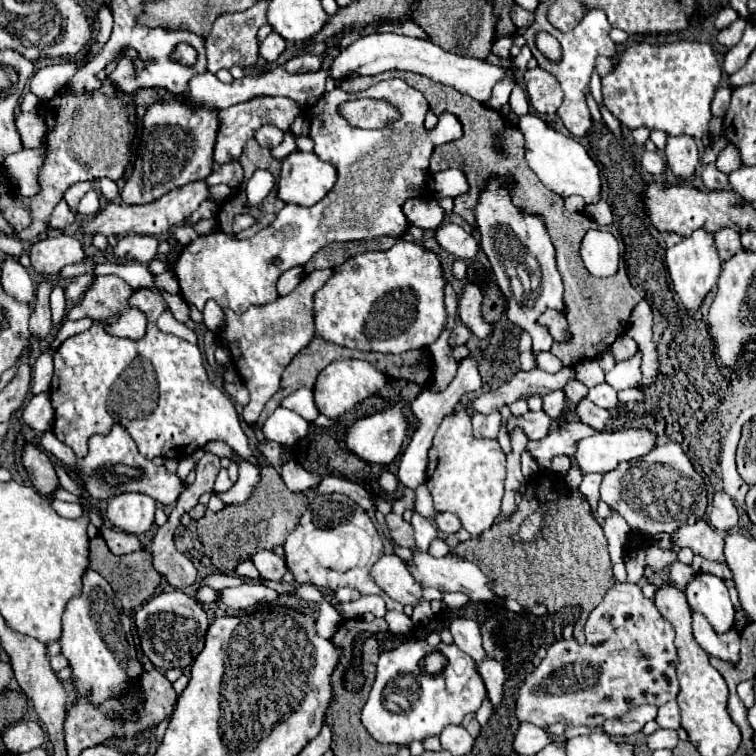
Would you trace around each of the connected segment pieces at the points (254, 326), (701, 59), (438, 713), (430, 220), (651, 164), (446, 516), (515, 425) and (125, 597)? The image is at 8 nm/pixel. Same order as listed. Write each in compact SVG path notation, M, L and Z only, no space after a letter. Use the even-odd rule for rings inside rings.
M334 269L304 275L300 285L290 295L278 297L274 303L268 305L252 307L246 313L234 313L224 309L226 321L222 331L218 333L218 341L232 353L234 367L250 391L250 403L242 411L242 421L246 421L248 425L256 423L266 401L278 391L280 377L284 369L290 365L290 361L316 339L312 299L314 293L320 291L332 275Z
M638 41L618 55L614 71L602 79L602 95L606 109L628 129L650 127L666 135L684 133L702 139L710 131L710 103L720 77L722 69L708 43L678 41L654 45Z
M404 641L380 655L376 681L362 709L362 725L380 743L408 747L412 741L440 735L448 725L462 725L468 713L478 711L484 697L486 687L476 671L476 663L456 645L440 643L430 647L426 641ZM432 651L440 651L448 659L440 675L426 675L420 669L420 661Z
M432 197L410 199L404 205L404 215L408 221L420 229L436 229L444 221L444 213Z
M644 151L642 153L642 159L640 159L640 165L646 173L650 175L662 175L664 169L666 169L666 163L662 159L660 153L652 153L652 151Z
M438 513L434 521L442 533L456 533L462 529L462 523L454 513Z
M528 411L526 415L522 417L510 417L506 421L506 431L508 435L514 431L514 429L522 429L530 439L542 439L546 437L546 431L552 427L552 419L548 419L548 415L544 415L544 411Z
M96 537L96 539L90 541L88 561L90 561L90 569L98 571L110 583L110 587L114 589L116 597L122 601L122 607L126 611L132 611L132 609L140 607L144 601L148 601L154 595L154 591L156 591L156 587L158 587L158 583L162 579L154 571L154 567L152 567L152 555L148 551L138 551L138 553L116 557L116 555L110 553L110 549L104 543L102 537Z

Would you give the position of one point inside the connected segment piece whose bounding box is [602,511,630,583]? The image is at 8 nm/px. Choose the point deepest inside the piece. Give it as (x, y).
(617, 532)

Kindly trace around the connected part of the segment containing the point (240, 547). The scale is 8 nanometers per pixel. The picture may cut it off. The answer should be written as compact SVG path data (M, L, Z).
M270 465L260 469L260 481L252 489L252 495L240 505L224 505L220 511L206 511L202 519L198 519L198 539L202 543L202 551L210 557L212 565L220 573L234 573L238 563L250 559L260 549L274 549L284 545L286 537L298 525L302 513L306 511L308 499L302 493L290 491L278 471Z

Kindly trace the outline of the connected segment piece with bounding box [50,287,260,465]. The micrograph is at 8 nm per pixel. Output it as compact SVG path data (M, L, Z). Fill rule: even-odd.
M140 287L130 295L128 305L140 309L146 315L148 323L144 337L140 339L114 337L106 333L104 321L94 321L94 325L88 331L66 339L58 347L54 355L54 379L50 389L52 407L56 411L52 427L56 437L68 447L72 447L76 455L84 455L84 451L88 449L88 437L96 433L108 433L112 425L120 423L128 429L128 433L138 445L140 455L144 455L146 459L154 459L158 455L166 459L184 459L190 457L196 449L202 449L210 441L224 441L244 461L260 465L260 459L252 453L248 437L240 427L240 417L234 409L232 399L224 391L214 387L212 381L208 379L198 345L192 345L156 327L156 319L168 309L162 291Z

